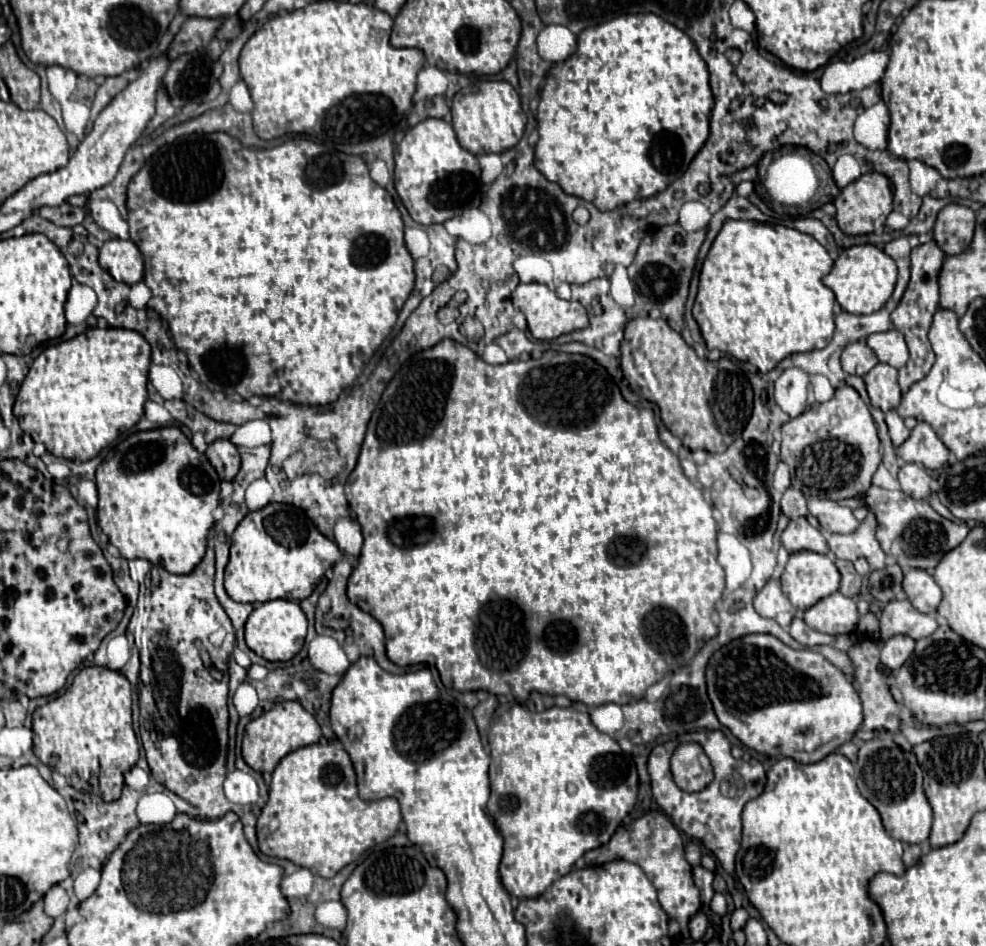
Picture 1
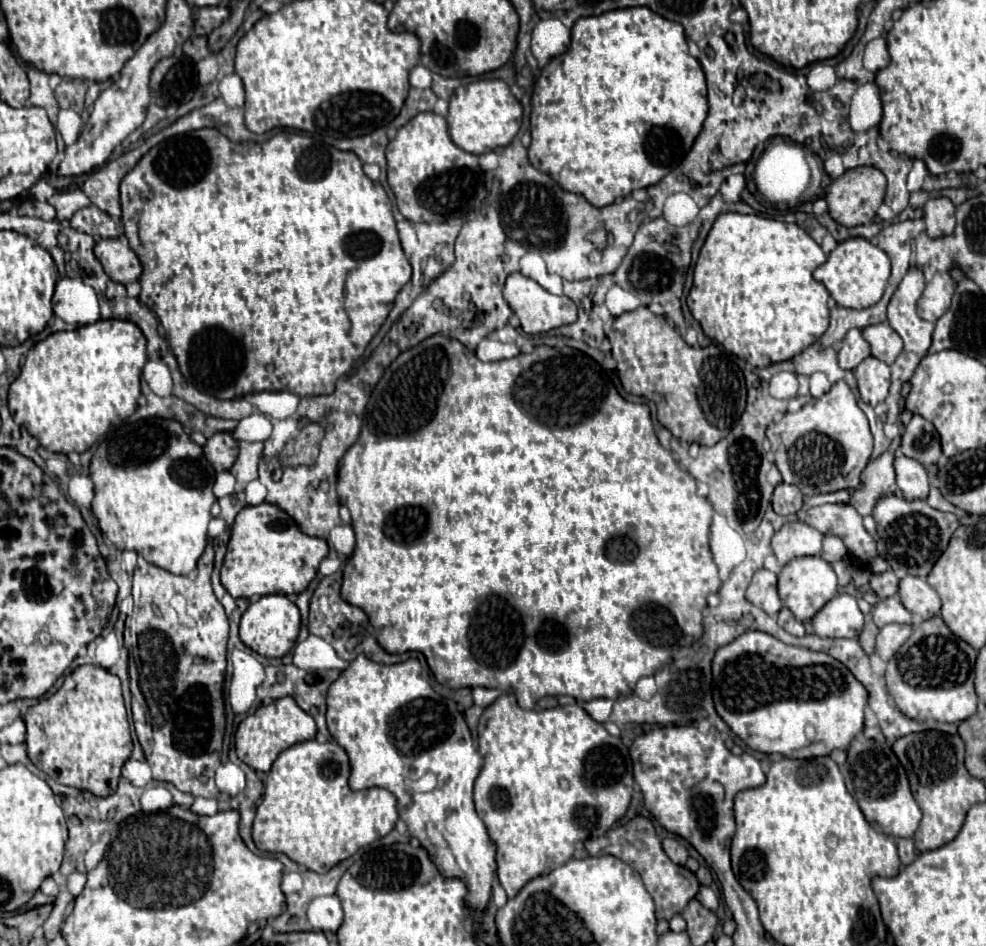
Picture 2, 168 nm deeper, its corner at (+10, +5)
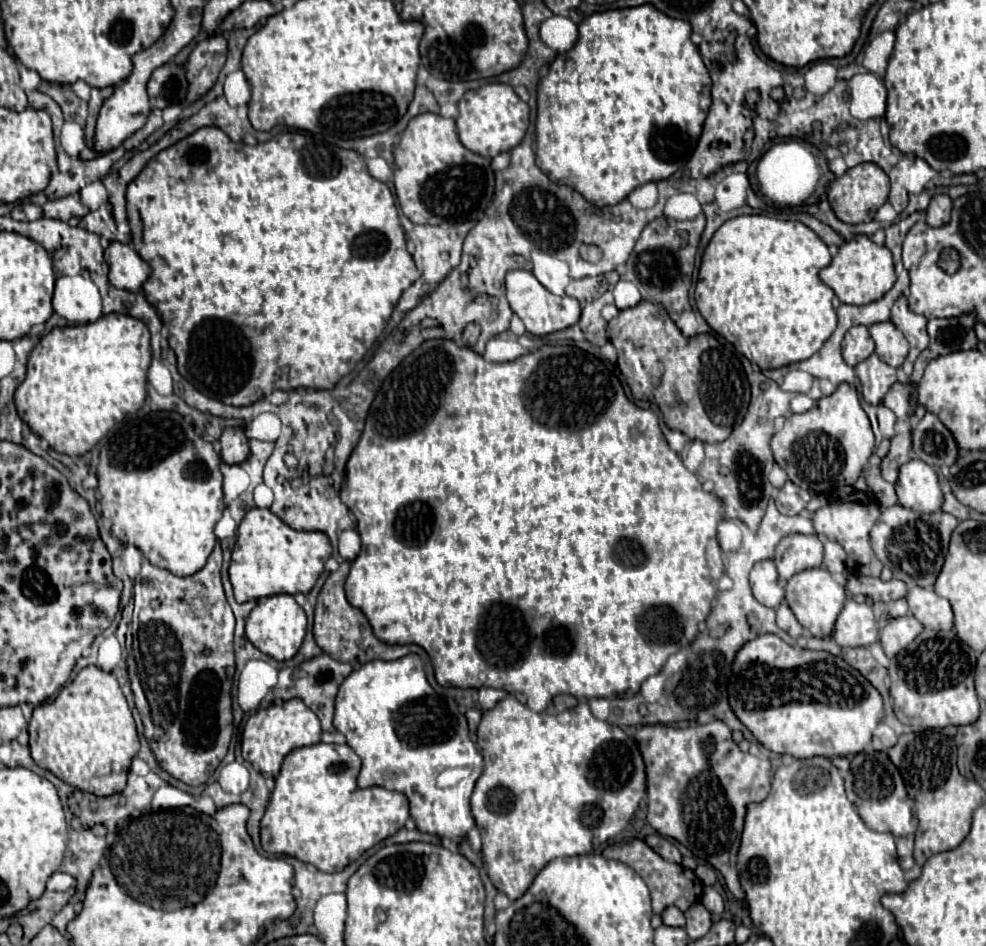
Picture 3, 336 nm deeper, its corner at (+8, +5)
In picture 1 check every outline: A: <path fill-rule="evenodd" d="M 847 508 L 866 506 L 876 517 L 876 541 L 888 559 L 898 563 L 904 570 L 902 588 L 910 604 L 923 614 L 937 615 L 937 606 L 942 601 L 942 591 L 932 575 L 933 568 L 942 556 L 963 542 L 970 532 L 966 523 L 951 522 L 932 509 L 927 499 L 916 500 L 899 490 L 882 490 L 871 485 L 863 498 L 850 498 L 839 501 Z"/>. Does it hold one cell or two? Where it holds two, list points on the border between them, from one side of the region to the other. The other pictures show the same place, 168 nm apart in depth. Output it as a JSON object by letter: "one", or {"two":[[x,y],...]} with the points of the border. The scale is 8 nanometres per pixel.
{"A":{"two":[[904,570],[907,568],[920,568],[931,572]]}}

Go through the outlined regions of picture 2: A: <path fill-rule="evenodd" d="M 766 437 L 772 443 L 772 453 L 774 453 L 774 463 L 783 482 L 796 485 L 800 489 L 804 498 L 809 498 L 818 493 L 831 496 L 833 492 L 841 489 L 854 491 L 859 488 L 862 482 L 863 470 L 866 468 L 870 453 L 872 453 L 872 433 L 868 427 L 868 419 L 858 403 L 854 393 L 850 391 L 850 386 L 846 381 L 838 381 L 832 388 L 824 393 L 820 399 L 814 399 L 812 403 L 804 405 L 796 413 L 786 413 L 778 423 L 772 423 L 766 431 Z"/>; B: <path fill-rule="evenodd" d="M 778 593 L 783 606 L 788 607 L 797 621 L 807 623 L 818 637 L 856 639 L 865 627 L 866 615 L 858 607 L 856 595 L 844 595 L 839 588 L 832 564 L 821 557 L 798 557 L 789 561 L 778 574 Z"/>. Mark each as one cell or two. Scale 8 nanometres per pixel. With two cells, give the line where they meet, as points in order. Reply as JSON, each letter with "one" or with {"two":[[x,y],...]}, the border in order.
{"A":"one","B":{"two":[[840,589],[825,604],[809,620]]}}

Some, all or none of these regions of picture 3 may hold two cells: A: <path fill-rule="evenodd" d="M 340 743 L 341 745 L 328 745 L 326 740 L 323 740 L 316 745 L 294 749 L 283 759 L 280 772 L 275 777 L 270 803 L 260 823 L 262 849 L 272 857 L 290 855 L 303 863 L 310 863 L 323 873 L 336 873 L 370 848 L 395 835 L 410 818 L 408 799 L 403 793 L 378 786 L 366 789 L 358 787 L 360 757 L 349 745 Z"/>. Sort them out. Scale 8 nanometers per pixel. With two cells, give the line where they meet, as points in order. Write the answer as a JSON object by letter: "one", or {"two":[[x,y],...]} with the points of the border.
{"A":"one"}

